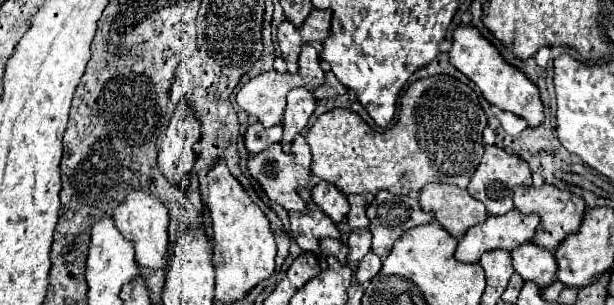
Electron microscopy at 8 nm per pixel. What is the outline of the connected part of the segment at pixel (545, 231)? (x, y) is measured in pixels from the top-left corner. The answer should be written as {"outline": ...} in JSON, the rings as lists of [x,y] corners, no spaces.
{"outline":[[[544,183],[542,187],[516,187],[514,189],[514,205],[518,211],[522,213],[538,213],[540,215],[540,225],[538,231],[534,235],[534,243],[538,243],[540,247],[546,247],[550,251],[556,251],[556,247],[572,233],[578,231],[584,211],[586,211],[586,203],[580,195],[570,193],[570,191],[562,191],[556,185]]]}

